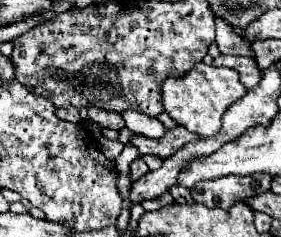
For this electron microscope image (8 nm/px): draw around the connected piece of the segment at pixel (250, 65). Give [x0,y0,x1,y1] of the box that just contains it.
[212,56,262,90]

